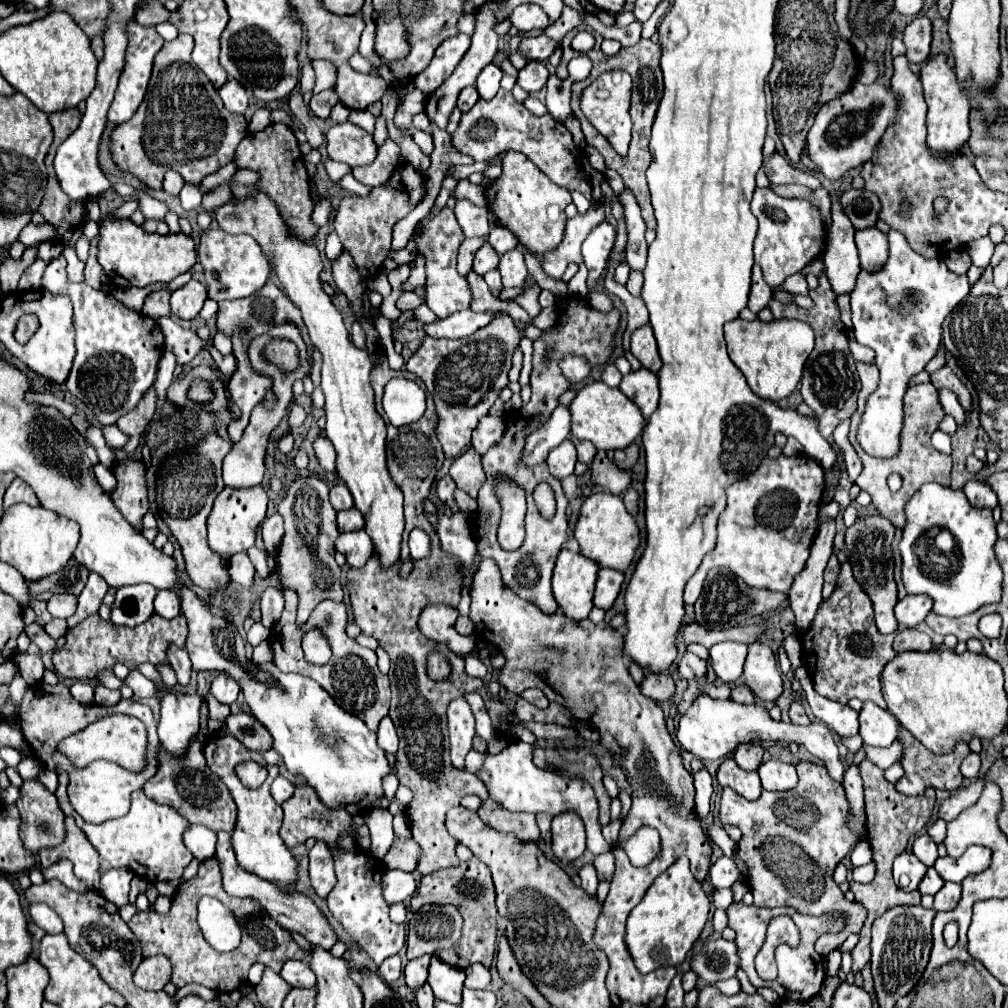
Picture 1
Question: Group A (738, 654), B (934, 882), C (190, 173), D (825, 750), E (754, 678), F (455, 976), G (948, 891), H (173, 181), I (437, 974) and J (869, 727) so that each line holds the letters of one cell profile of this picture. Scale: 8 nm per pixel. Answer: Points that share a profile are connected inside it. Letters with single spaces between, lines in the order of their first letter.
A
B
C
D
E
F I
G
H
J

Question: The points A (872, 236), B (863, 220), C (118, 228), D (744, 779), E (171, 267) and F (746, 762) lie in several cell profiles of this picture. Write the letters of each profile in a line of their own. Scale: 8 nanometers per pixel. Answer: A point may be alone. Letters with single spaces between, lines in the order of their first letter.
A
B
C E
D
F

